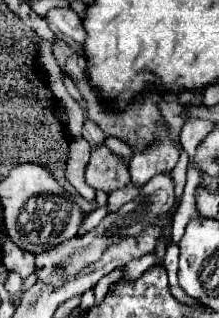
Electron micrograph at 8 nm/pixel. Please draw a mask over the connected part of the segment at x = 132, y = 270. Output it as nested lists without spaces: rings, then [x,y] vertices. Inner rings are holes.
[[[151,251],[151,253],[135,259],[135,261],[129,261],[127,267],[125,267],[125,279],[137,279],[137,277],[141,277],[149,267],[155,265],[155,261],[157,261],[155,251]]]

